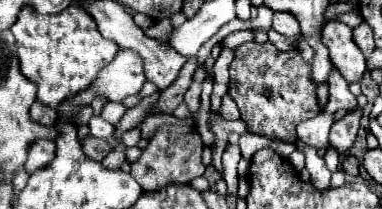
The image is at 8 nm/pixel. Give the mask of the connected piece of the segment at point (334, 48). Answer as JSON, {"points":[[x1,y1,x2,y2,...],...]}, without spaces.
{"points":[[330,20,322,28,322,44,330,50,330,60,342,72,348,84,362,78,366,72,366,60,352,40,352,28,344,22]]}

